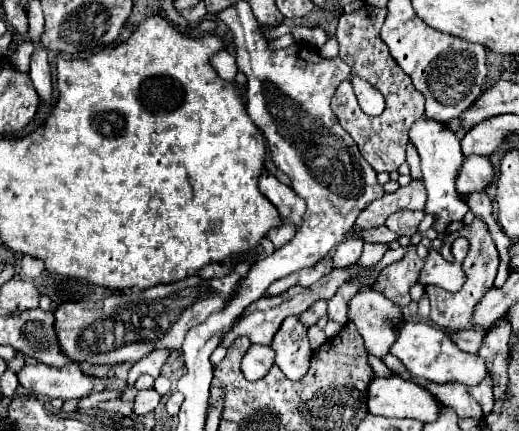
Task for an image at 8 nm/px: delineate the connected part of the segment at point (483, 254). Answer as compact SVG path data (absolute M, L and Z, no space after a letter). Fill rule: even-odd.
M474 217L474 223L470 227L464 227L460 231L454 231L450 235L444 237L444 247L440 251L440 255L446 259L446 261L454 261L454 255L450 251L452 247L452 241L458 239L458 237L466 237L470 241L470 251L466 255L466 259L462 261L462 269L466 271L468 279L464 283L464 287L456 293L450 293L438 285L426 285L426 293L428 293L428 299L430 299L430 319L436 327L440 329L448 329L448 331L458 331L458 329L470 329L470 319L472 319L472 311L474 311L474 305L486 295L486 291L492 287L494 283L494 277L496 277L496 271L498 271L498 265L500 265L500 259L498 259L498 251L496 251L496 245L490 237L490 231L486 227L486 223L478 217Z

